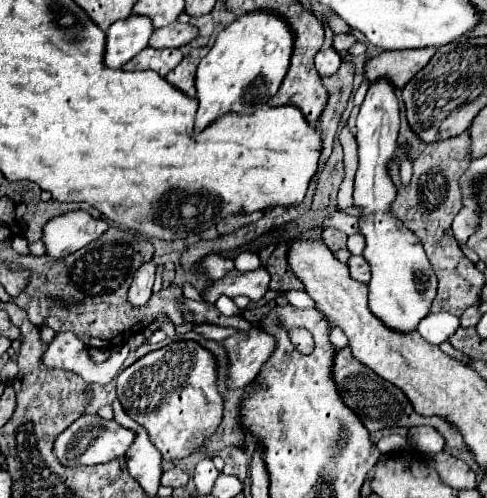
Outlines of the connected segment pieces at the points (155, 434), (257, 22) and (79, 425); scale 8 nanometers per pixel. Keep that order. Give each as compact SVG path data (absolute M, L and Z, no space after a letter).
M179 340L153 350L117 376L117 398L123 410L141 424L163 460L179 460L201 450L223 418L223 396L217 390L217 360L195 340Z
M253 10L249 14L239 16L235 22L231 22L225 30L219 32L213 48L205 58L201 58L197 66L197 100L199 100L199 110L197 110L197 120L195 128L203 130L209 122L213 122L217 116L225 112L239 112L239 114L253 114L259 106L269 102L269 98L279 90L287 68L289 60L293 56L293 30L289 30L289 22L277 14L269 14L267 10Z
M83 414L73 422L65 432L61 432L55 440L55 454L63 466L81 466L81 464L105 464L115 458L123 458L129 446L135 440L133 430L119 426L115 420L105 420L101 416Z

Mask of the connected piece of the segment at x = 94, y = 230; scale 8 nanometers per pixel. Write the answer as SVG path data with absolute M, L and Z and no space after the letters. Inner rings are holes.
M77 210L51 218L43 228L43 242L47 254L65 258L75 250L97 240L109 228L107 220L93 218L89 212Z

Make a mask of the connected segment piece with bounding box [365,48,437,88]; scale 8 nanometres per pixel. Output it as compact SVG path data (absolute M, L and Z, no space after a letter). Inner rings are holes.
M421 48L421 50L385 50L379 56L371 58L365 66L365 74L369 82L385 76L395 88L403 88L417 70L425 68L429 58L437 48Z

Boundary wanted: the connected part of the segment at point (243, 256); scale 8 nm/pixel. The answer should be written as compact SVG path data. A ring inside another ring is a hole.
M243 250L235 256L235 268L241 270L241 272L249 272L249 270L257 270L261 266L261 260L257 256L257 252L251 252L251 250Z

